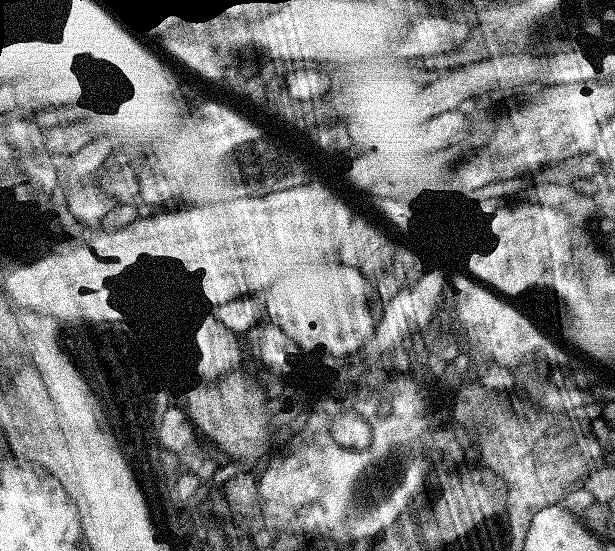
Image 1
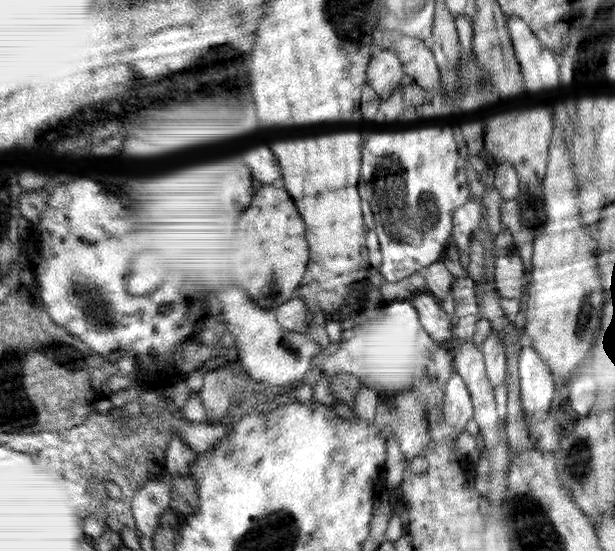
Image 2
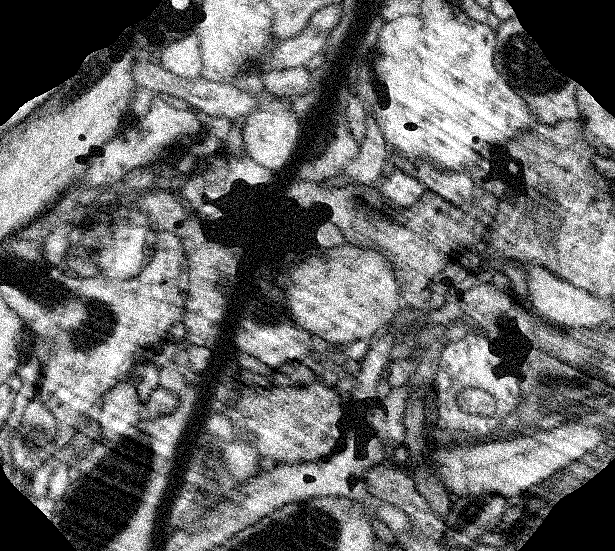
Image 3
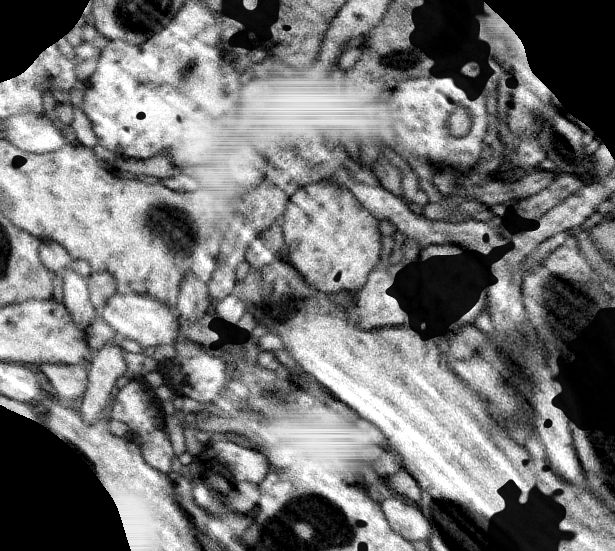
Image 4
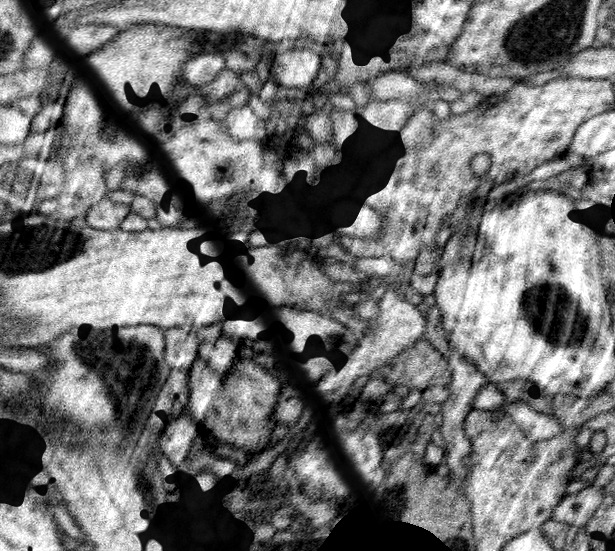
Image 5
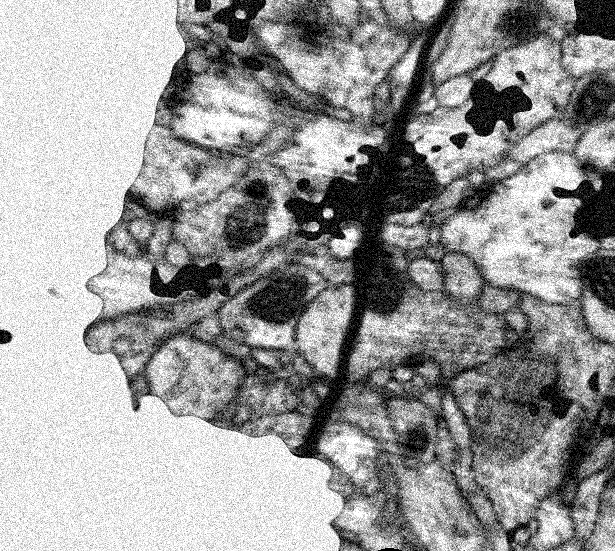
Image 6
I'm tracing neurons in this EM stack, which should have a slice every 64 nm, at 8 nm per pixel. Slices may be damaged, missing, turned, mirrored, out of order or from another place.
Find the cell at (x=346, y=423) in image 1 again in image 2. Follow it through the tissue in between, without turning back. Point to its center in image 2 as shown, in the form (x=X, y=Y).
(x=146, y=273)

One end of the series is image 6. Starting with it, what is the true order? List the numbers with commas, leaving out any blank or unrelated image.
6, 3, 4, 5, 2, 1

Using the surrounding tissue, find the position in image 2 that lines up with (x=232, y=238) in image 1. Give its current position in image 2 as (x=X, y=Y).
(x=325, y=158)

